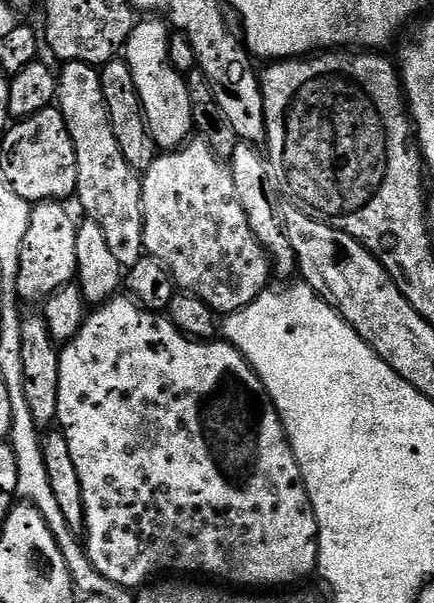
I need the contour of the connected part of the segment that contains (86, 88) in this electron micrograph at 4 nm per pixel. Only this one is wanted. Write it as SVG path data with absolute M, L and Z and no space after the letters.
M65 63L60 68L57 76L57 98L55 105L63 113L63 121L67 121L67 129L71 133L71 141L75 145L75 157L77 158L77 193L75 196L76 202L81 202L81 207L86 212L88 218L97 222L99 229L103 229L103 234L107 236L107 246L110 247L112 255L118 259L119 265L123 269L131 268L135 265L135 261L139 261L142 255L145 254L145 246L143 245L143 201L141 200L141 181L142 176L131 165L127 165L127 157L123 157L123 149L119 149L119 141L115 141L115 133L111 129L111 121L107 113L107 101L103 97L103 85L101 84L100 70L92 63Z

